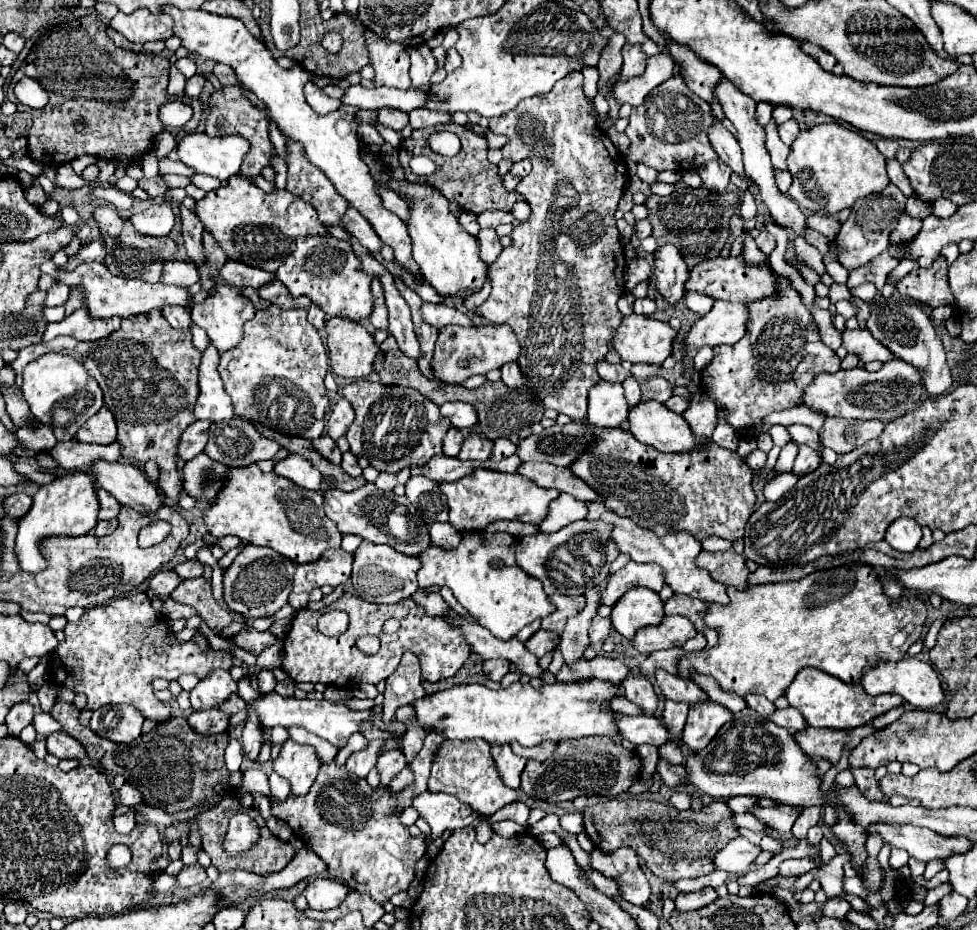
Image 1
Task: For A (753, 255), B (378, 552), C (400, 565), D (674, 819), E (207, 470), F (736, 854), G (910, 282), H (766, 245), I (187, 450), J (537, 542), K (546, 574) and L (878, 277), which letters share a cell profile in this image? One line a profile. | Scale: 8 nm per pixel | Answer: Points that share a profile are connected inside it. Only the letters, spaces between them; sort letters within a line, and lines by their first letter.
A
B C
D
E
F
G
H
I
J K
L

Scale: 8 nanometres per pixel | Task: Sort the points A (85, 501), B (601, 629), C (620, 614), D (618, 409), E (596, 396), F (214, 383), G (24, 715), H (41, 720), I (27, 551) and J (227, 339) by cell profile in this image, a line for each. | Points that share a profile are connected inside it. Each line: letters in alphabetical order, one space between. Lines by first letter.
A I
B
C
D E
F
G
H
J

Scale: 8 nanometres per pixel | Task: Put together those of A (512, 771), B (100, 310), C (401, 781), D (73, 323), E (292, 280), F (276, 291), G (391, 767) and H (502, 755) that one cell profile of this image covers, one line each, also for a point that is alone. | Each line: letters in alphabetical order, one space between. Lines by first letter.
A H
B
C
D
E
F
G

